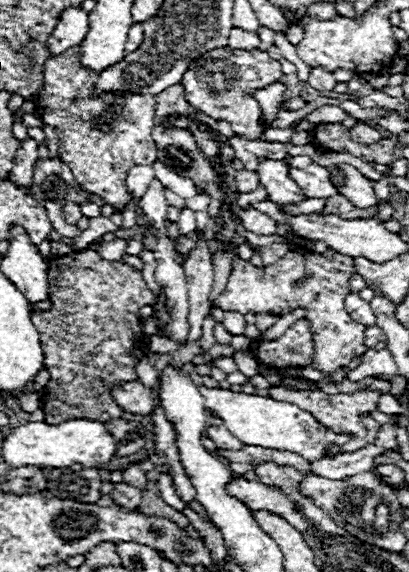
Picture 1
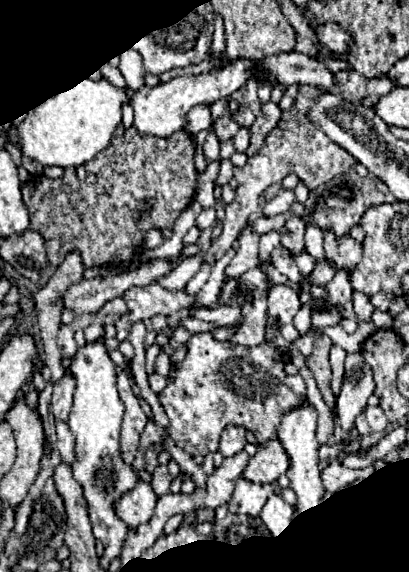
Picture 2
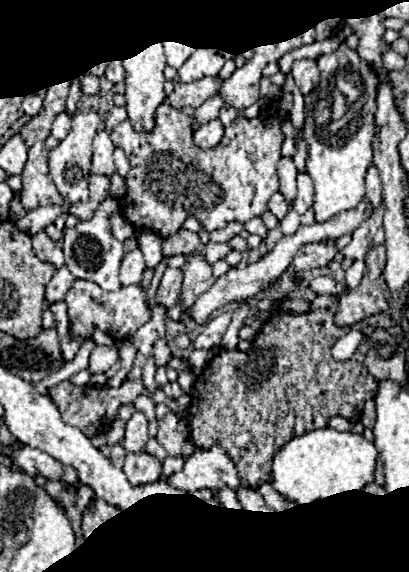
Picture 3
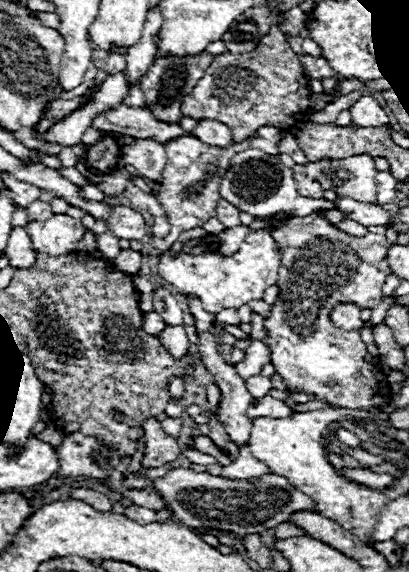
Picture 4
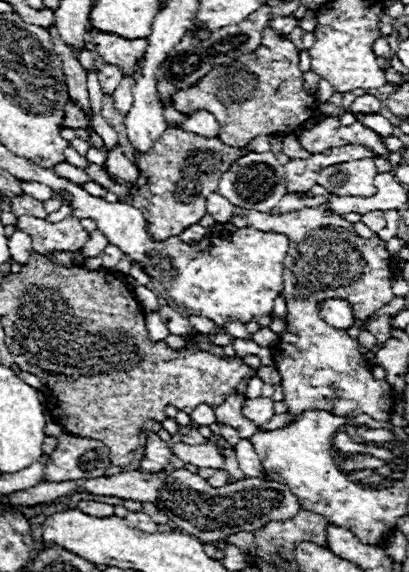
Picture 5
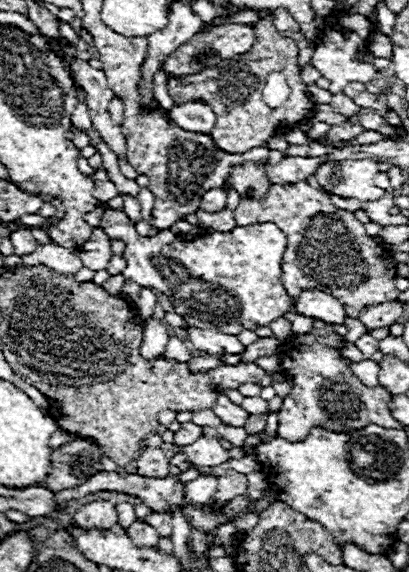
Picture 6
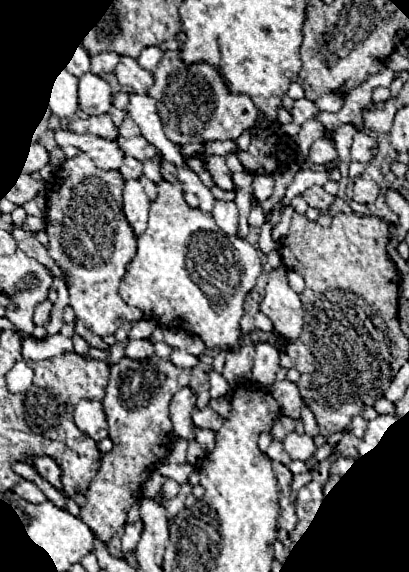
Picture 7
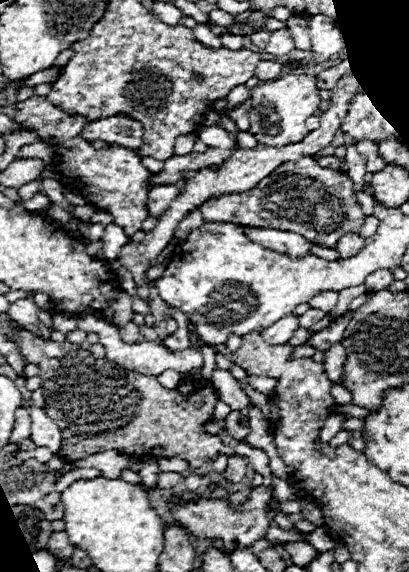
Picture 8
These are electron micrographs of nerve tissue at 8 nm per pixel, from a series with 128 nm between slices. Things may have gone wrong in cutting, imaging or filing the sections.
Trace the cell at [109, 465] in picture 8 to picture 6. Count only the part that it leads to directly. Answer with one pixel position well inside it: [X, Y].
[76, 461]

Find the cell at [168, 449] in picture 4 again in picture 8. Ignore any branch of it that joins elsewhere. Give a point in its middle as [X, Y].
[237, 470]

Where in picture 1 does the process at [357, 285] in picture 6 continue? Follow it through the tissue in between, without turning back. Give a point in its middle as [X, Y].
[317, 282]

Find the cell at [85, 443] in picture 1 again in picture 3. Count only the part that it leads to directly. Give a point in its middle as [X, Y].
[405, 443]

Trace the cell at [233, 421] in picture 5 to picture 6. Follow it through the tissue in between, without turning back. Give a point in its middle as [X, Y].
[256, 424]

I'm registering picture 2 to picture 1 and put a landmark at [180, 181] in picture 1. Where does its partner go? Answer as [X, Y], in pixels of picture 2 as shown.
[294, 227]

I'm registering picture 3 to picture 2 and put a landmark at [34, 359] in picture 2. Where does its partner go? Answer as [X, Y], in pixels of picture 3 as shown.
[385, 244]

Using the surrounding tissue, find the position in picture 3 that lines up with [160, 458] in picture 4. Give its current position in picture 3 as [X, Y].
[382, 300]

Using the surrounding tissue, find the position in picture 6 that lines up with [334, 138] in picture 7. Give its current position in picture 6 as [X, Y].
[213, 483]

